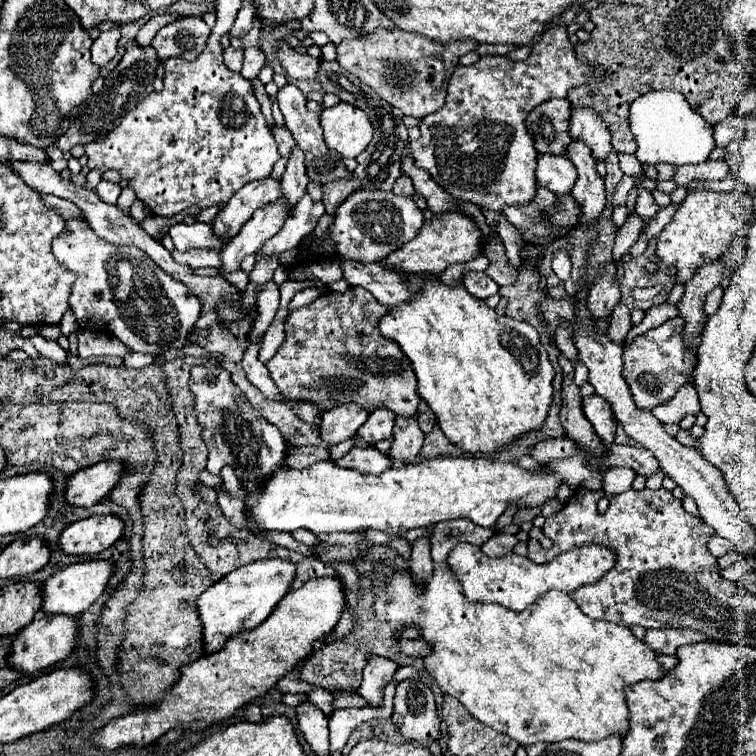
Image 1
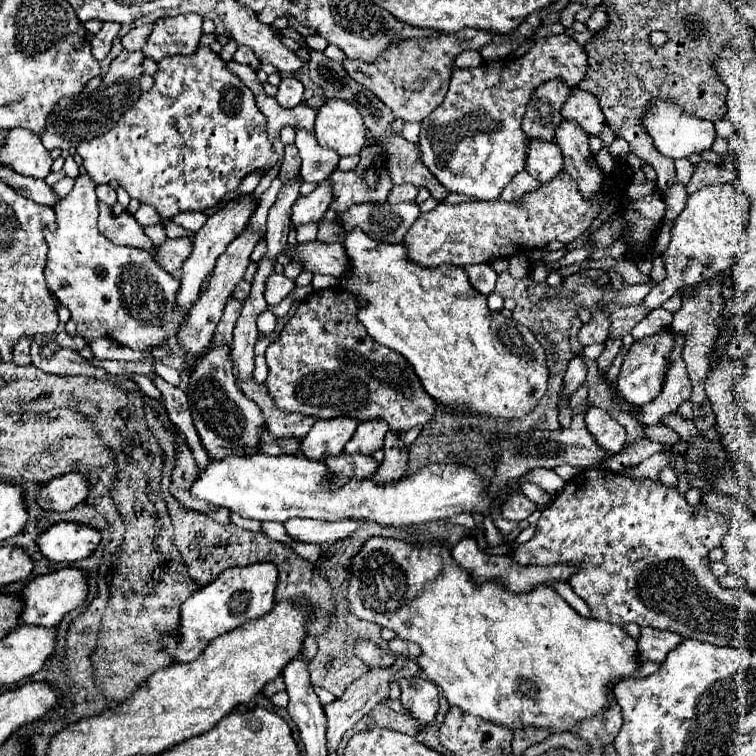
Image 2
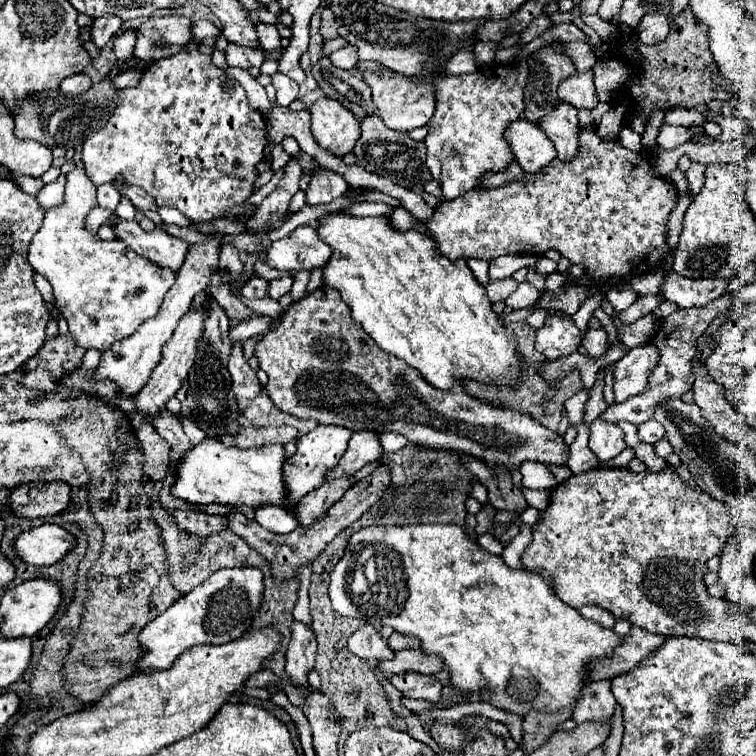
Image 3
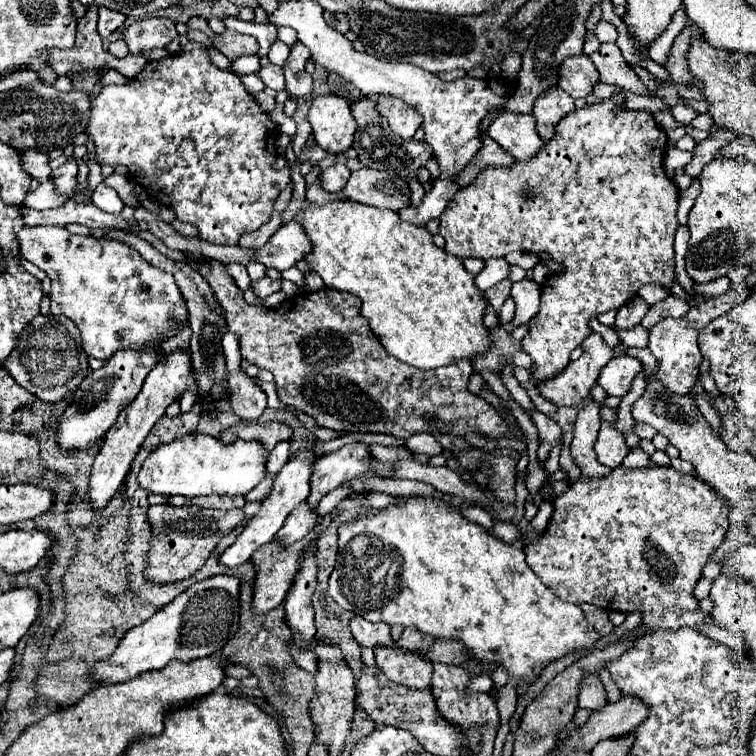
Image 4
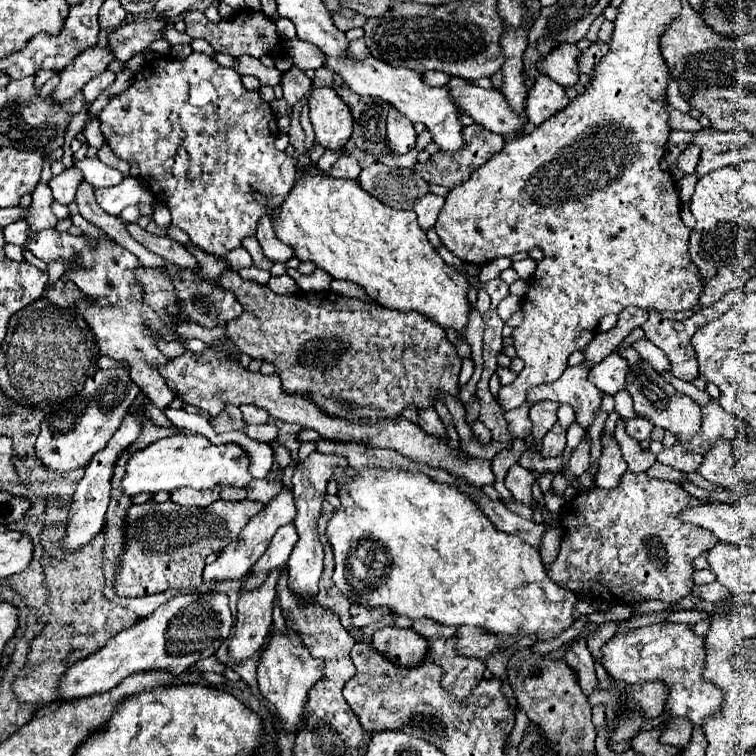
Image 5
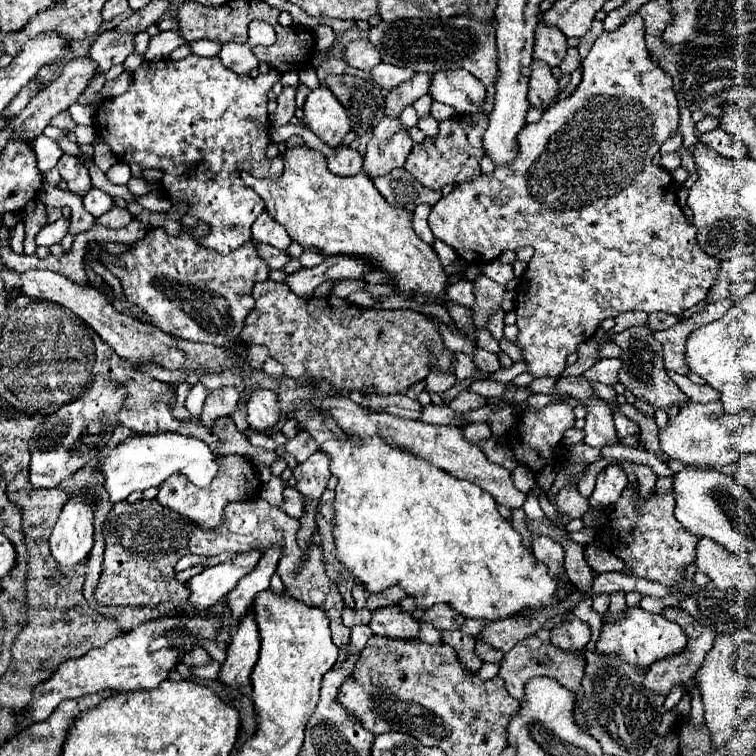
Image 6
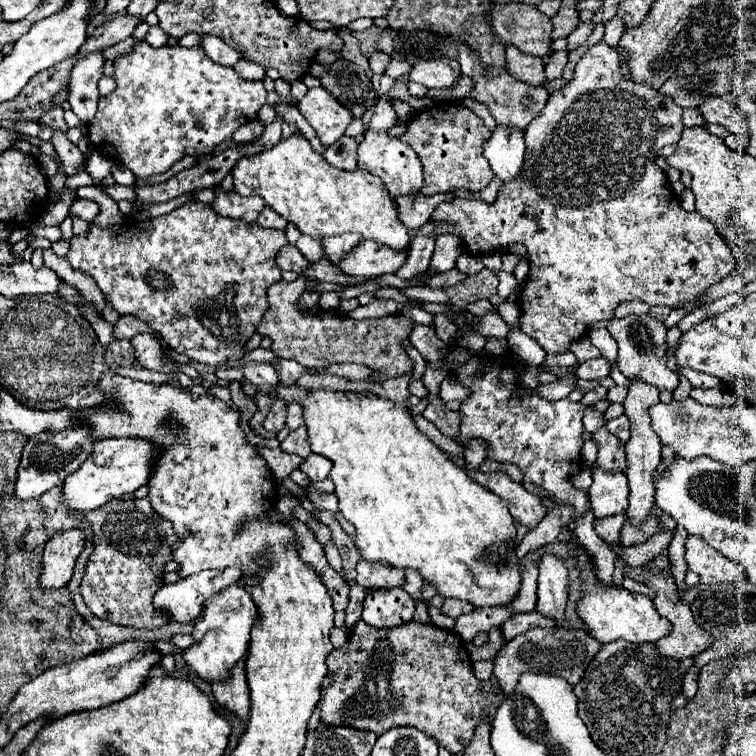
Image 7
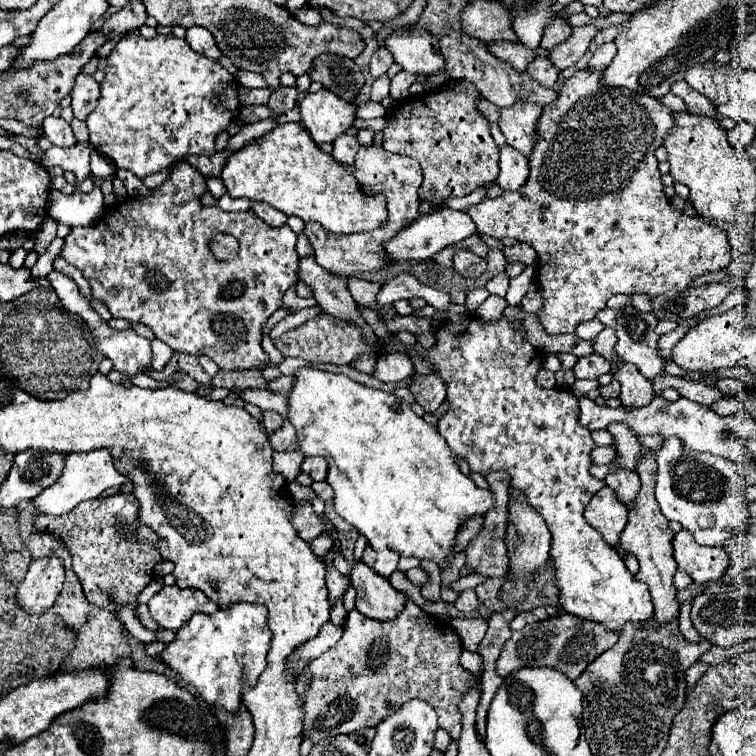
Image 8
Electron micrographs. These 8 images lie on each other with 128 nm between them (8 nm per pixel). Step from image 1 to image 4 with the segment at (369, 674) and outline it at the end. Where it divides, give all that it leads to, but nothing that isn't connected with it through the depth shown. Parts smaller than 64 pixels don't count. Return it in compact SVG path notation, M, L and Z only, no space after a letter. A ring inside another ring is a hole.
M354 616L350 620L350 630L354 640L364 648L378 648L378 646L394 646L394 640L390 638L390 626L384 622L368 622L360 616Z

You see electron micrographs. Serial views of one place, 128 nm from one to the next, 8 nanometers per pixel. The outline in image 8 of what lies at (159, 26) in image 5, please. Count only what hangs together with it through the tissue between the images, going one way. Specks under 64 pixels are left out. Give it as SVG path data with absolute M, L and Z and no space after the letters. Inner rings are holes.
M82 72L82 74L76 76L76 82L74 82L70 96L72 96L74 118L84 120L96 108L96 102L98 102L98 96L100 96L98 94L98 82L90 74Z

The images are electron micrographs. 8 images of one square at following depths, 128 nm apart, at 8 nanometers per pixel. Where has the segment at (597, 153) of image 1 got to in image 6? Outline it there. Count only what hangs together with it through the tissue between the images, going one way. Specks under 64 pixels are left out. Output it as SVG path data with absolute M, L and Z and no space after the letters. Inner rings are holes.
M544 22L538 24L536 28L536 42L534 42L534 58L546 62L550 68L560 66L560 60L564 60L564 54L568 50L566 36L556 30L546 26Z

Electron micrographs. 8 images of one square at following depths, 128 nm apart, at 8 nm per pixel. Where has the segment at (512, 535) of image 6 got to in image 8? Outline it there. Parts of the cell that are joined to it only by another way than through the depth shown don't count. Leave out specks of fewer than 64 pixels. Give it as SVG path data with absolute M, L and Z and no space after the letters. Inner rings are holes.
M302 368L302 370L296 372L296 384L288 394L288 404L290 404L290 410L288 410L290 418L288 420L296 428L298 444L302 448L302 454L304 456L324 456L328 460L328 478L326 478L326 482L334 488L334 508L336 508L336 512L346 522L350 522L354 528L358 528L358 532L368 538L368 544L374 550L388 548L388 550L398 552L400 556L414 556L418 560L430 560L430 562L436 562L438 566L442 566L446 562L446 558L452 556L452 548L456 546L456 534L464 526L464 522L468 518L472 518L472 516L484 516L488 510L494 508L494 502L496 502L494 494L490 490L476 488L472 478L460 472L458 464L450 458L452 456L450 446L438 434L436 426L426 424L420 416L416 416L412 412L412 408L408 404L400 402L394 394L384 392L384 390L372 390L372 388L362 386L362 384L342 376L342 374L330 374L330 372L322 372L322 370L316 370L316 368Z

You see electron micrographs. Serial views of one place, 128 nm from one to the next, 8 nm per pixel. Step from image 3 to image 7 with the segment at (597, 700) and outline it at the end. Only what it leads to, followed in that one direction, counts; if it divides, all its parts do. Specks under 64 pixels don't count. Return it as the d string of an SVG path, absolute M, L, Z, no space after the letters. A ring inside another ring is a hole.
M544 554L538 560L538 602L536 612L552 618L558 628L564 628L564 608L568 600L568 570L556 554Z

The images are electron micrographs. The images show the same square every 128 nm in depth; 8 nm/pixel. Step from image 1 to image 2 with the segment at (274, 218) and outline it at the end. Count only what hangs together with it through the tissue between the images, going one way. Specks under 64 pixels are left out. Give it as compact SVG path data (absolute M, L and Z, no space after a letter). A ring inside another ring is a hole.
M246 228L246 230L226 248L226 252L220 254L220 258L218 258L218 262L216 262L216 266L214 266L212 278L208 280L206 290L200 294L200 298L198 298L198 302L192 306L192 310L188 310L188 318L186 318L184 326L180 328L180 332L178 332L178 336L176 336L178 342L186 348L186 352L188 352L190 358L200 356L200 354L208 348L208 344L210 344L210 340L212 340L212 334L214 334L214 328L216 328L216 324L218 324L218 320L220 320L220 316L222 316L222 312L224 312L228 294L232 294L236 282L242 280L242 276L244 276L244 272L246 272L246 268L248 268L248 264L250 264L250 254L252 254L254 246L256 246L262 238L264 238L264 232L254 232L254 230Z

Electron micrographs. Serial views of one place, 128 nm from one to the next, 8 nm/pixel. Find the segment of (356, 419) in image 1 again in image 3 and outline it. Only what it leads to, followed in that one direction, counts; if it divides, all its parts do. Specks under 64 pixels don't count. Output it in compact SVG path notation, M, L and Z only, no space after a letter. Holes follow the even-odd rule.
M316 426L312 432L304 434L296 442L298 450L284 466L284 484L286 484L288 498L292 502L298 502L304 494L320 486L320 482L324 482L324 476L328 474L328 470L332 470L338 464L338 458L344 454L350 436L352 436L352 430L344 430L344 426Z

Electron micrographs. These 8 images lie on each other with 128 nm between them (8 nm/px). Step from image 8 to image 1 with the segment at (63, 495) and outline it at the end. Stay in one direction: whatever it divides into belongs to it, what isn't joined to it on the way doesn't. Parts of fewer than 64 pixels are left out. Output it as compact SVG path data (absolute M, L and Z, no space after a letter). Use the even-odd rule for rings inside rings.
M430 458L420 464L402 464L392 466L384 474L360 474L358 470L340 468L332 462L318 462L310 466L308 470L278 470L272 474L266 482L266 486L252 496L246 496L246 492L240 486L240 480L236 478L234 470L230 466L222 468L220 476L224 478L224 488L232 496L244 500L254 520L264 530L280 530L280 532L294 532L298 528L310 530L314 534L330 534L330 532L354 532L354 530L380 530L388 534L388 546L396 550L398 556L404 560L410 558L410 546L404 534L410 528L428 528L444 520L456 520L456 518L468 518L474 524L482 528L492 528L496 520L502 516L502 512L508 506L518 508L542 508L546 500L556 498L560 484L568 484L572 490L576 488L588 488L588 490L600 490L602 488L602 474L598 470L592 470L590 466L584 466L580 458L566 458L560 462L548 462L542 466L540 472L530 472L514 462L500 462L500 460L488 460L488 458Z

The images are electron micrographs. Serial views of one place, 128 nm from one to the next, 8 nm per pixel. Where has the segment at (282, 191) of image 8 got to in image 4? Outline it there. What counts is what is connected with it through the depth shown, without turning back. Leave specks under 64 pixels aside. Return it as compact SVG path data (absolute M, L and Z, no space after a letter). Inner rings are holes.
M336 200L324 206L306 204L302 226L314 244L314 252L306 256L310 268L326 286L350 292L362 300L360 314L368 320L372 334L378 336L390 356L420 370L434 370L454 360L474 360L490 350L490 330L482 322L488 300L476 288L474 276L466 272L462 260L438 248L424 226L402 222L392 210L364 206L352 200Z

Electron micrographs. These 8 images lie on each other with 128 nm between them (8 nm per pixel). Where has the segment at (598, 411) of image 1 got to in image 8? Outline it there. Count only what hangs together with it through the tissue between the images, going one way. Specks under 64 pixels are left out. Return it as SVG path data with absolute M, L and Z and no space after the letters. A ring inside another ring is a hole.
M604 486L592 496L584 516L610 546L616 546L628 522L628 508L616 498L616 494L612 494L612 488Z

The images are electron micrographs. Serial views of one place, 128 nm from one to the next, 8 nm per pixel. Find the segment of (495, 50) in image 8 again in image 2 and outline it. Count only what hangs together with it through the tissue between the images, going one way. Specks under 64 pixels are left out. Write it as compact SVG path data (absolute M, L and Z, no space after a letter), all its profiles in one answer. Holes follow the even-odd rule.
M564 120L556 130L556 144L564 156L566 172L578 182L578 190L586 200L594 200L596 194L602 192L602 172L594 162L594 154L590 152L588 136L576 122Z

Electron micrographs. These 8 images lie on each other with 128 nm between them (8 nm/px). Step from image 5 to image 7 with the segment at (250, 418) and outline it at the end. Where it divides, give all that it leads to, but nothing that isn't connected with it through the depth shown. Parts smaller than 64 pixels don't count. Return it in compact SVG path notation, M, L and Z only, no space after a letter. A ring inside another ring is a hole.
M186 202L184 206L176 208L174 212L170 214L164 214L164 216L158 216L158 218L150 218L150 220L130 220L122 226L116 226L116 228L108 228L108 230L102 230L98 226L90 226L90 232L88 236L74 236L70 240L70 252L68 252L68 262L72 264L72 268L76 270L82 270L84 274L92 276L96 280L96 284L100 286L100 290L104 292L104 296L110 300L112 298L112 308L118 312L118 314L132 314L132 316L138 316L140 320L144 320L152 330L160 332L162 338L168 342L168 346L172 346L176 352L182 352L186 354L190 360L194 362L202 362L202 364L210 364L210 366L224 366L226 368L234 368L234 366L242 366L244 370L244 378L250 380L260 392L264 394L272 394L274 388L278 386L278 374L276 370L268 364L268 362L250 362L250 364L244 364L244 344L248 342L248 338L254 334L256 330L256 324L262 320L264 312L268 310L268 300L266 300L266 288L274 282L280 282L280 268L276 266L274 258L276 258L276 252L286 246L286 234L284 232L276 232L276 230L262 230L258 224L246 224L240 222L240 220L232 220L232 218L222 218L218 216L208 204L200 204L200 202ZM274 398L272 406L270 406L270 412L266 414L262 426L270 432L280 432L284 422L286 422L286 402L280 400L280 398Z

